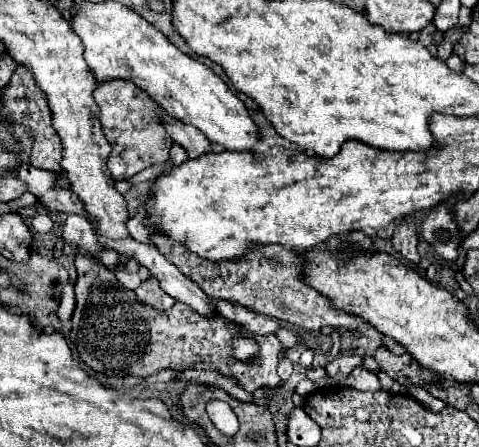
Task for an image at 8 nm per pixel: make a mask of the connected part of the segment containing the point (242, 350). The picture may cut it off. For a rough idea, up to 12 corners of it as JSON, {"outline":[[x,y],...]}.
{"outline":[[236,337],[234,353],[238,361],[254,361],[256,343]]}

